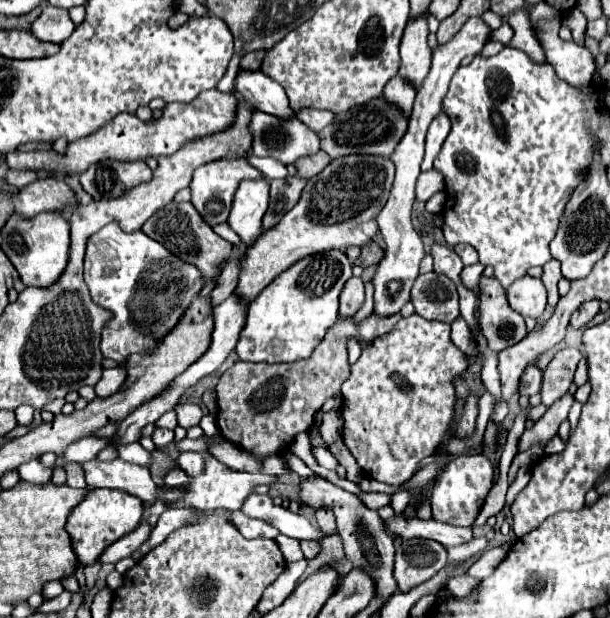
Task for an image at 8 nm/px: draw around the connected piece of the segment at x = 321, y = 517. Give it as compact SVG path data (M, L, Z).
M327 508L317 510L315 512L315 518L317 518L317 524L319 524L319 528L323 532L327 532L327 534L333 534L335 532L335 516L331 512L327 512Z

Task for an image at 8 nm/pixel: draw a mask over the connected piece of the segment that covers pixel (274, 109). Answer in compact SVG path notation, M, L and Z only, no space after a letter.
M261 70L239 72L235 78L235 88L239 96L243 96L247 102L251 102L255 108L259 108L265 114L277 116L281 120L289 120L291 116L295 116L295 112L291 112L283 88L275 80L265 76Z

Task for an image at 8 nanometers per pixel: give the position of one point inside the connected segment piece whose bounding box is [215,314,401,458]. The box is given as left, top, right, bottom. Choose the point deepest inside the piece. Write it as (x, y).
(246, 391)

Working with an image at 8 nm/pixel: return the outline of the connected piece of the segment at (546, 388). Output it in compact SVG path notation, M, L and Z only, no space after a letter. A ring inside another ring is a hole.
M563 348L557 352L557 356L551 360L547 370L543 372L543 388L541 388L541 398L545 406L551 406L555 400L567 394L575 368L581 360L579 348Z

